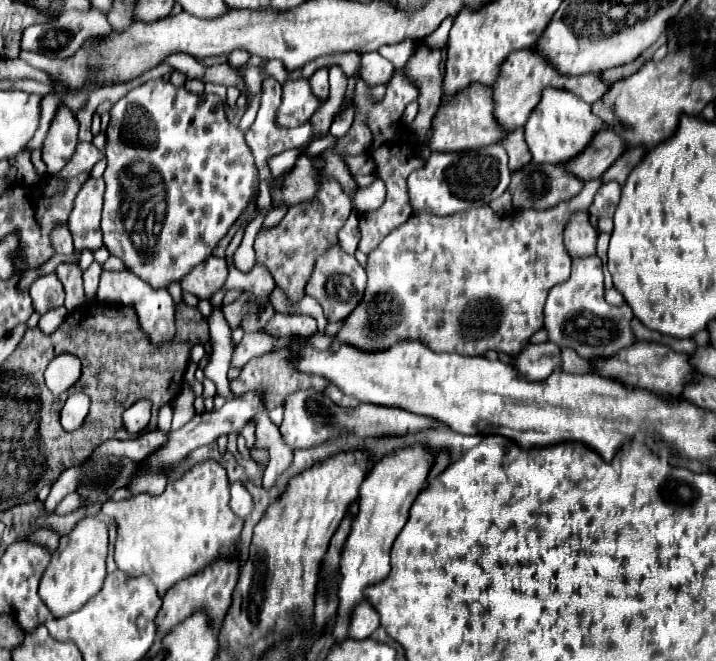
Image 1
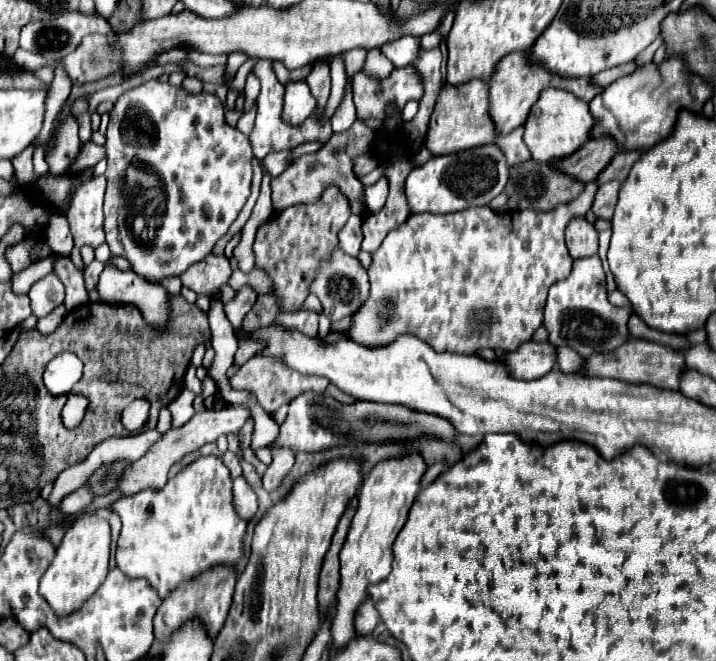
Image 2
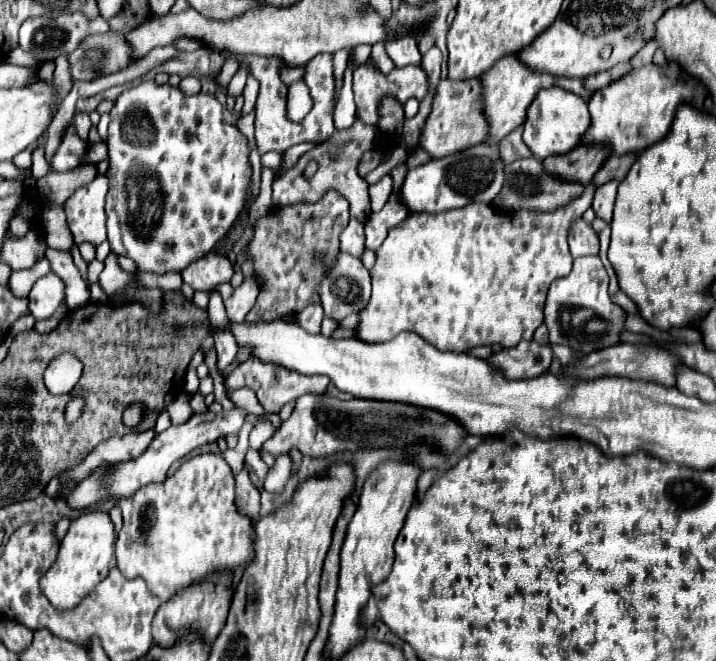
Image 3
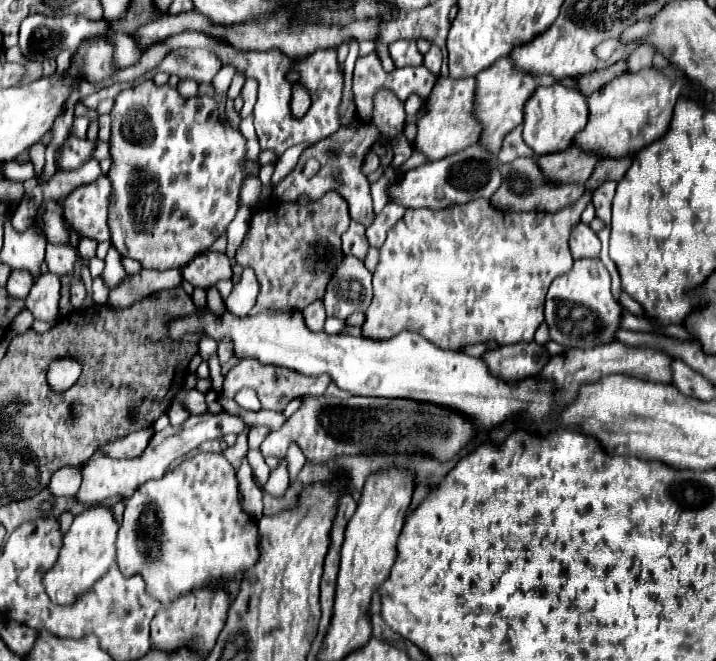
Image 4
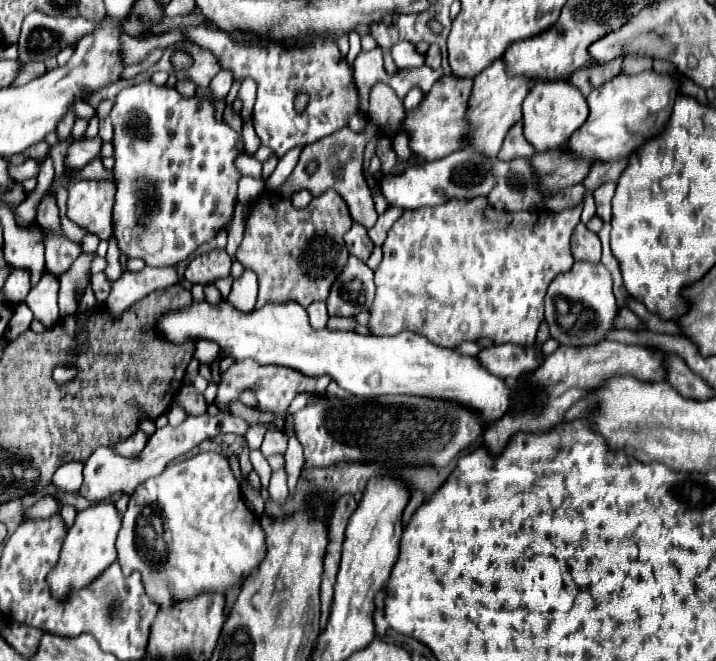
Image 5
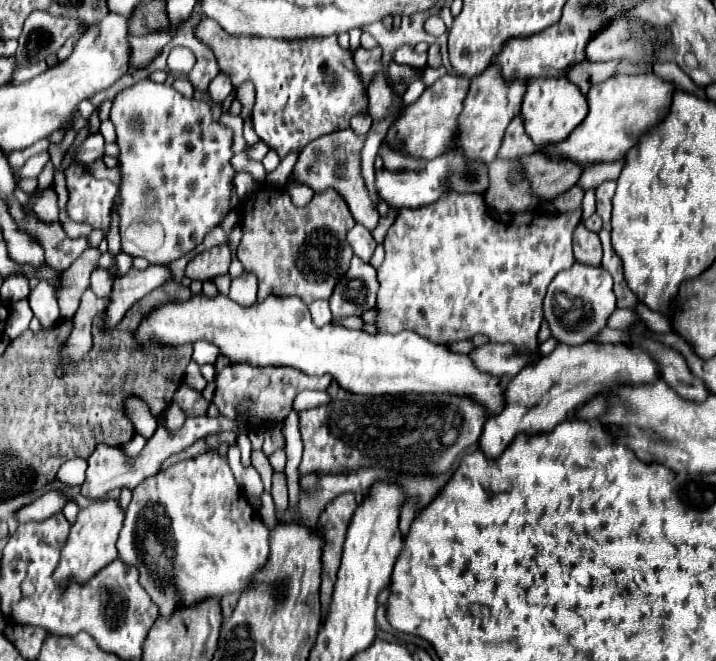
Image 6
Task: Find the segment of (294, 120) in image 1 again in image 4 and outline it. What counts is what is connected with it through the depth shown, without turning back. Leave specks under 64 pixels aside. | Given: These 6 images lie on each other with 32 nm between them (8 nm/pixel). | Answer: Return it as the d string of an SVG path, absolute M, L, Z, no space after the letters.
M296 86L294 92L292 92L292 114L294 114L296 118L300 118L300 116L304 116L304 112L308 110L308 106L310 106L310 96L308 96L308 92L306 92L304 88Z

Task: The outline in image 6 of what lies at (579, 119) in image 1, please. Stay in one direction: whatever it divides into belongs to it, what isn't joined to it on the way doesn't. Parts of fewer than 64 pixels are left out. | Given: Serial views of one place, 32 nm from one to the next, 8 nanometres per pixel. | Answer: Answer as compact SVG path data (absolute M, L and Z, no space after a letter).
M556 76L548 80L528 80L520 114L528 136L534 140L538 148L544 148L550 142L564 140L586 118L588 104L582 90L566 76Z

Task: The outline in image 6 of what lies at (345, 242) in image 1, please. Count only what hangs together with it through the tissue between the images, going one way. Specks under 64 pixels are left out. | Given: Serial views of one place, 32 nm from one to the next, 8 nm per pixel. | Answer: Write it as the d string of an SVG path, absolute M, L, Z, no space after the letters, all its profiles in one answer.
M356 224L350 232L348 232L348 242L354 248L354 254L360 256L364 262L370 262L374 250L376 250L376 240L372 240L372 234L368 228Z

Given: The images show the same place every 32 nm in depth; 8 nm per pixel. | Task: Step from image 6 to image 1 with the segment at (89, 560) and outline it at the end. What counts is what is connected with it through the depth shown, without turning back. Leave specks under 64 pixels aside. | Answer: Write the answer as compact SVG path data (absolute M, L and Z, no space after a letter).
M84 516L72 528L72 532L60 538L60 546L52 554L52 560L40 580L40 598L56 618L80 610L100 590L106 578L108 546L110 546L108 522L102 520L100 516Z

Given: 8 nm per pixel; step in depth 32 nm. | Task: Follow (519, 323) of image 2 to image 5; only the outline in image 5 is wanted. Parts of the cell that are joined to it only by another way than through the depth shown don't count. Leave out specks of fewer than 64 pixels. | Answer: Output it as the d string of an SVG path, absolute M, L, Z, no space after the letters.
M486 198L446 200L436 208L402 212L388 232L382 264L376 268L376 298L370 308L372 334L392 336L410 330L444 348L476 338L490 338L494 344L536 344L548 284L574 264L570 236L580 222L582 206L562 212L500 212L498 216L496 208L482 204L488 204Z

